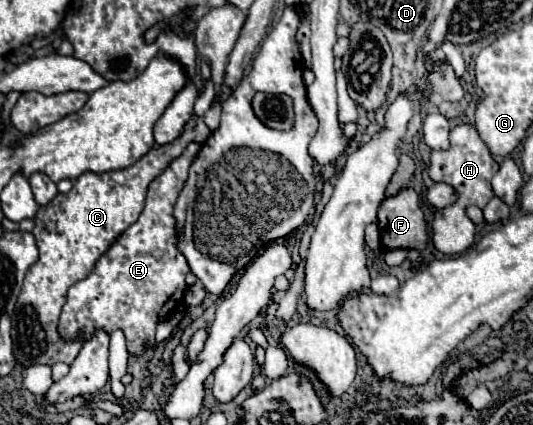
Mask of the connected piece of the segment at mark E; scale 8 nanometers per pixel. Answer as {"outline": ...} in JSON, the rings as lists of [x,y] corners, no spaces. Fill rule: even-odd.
{"outline":[[[190,142],[188,148],[150,182],[146,206],[140,218],[116,238],[86,278],[68,288],[68,298],[58,322],[58,334],[66,342],[86,342],[96,334],[96,330],[104,330],[108,334],[112,330],[122,330],[126,334],[128,352],[132,356],[140,356],[146,348],[154,346],[158,322],[184,306],[184,276],[190,270],[184,256],[176,250],[172,208],[188,178],[188,166],[196,158],[198,150],[200,144]]]}

